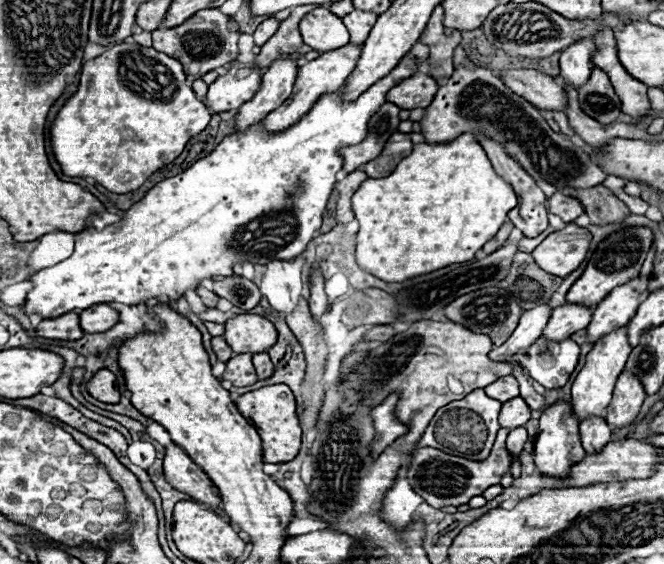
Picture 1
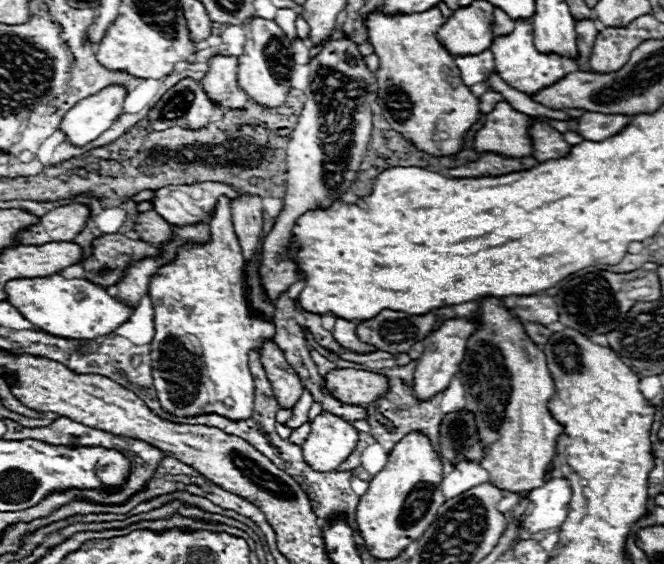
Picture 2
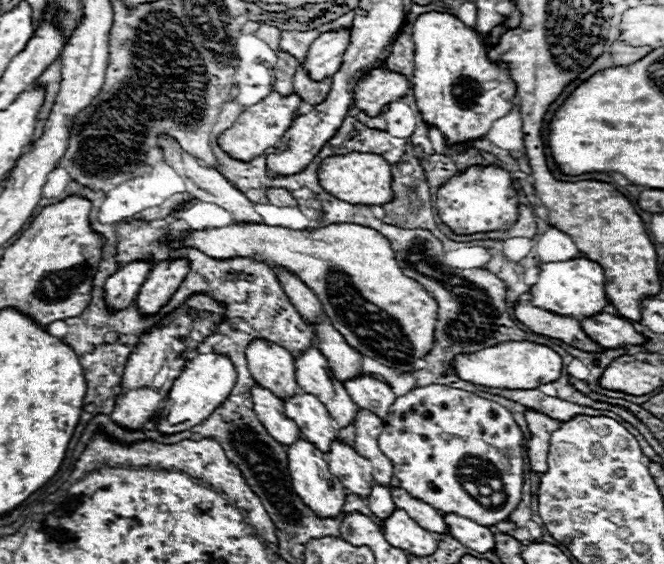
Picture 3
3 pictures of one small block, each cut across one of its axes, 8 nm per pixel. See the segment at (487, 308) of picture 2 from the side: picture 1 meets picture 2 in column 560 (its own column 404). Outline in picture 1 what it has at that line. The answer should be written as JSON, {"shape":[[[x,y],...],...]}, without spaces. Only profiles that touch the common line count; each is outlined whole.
{"shape":[[[390,394],[380,406],[376,406],[370,414],[374,418],[374,428],[376,428],[376,438],[374,442],[370,444],[370,450],[374,456],[382,454],[396,438],[404,436],[406,434],[406,428],[404,424],[400,424],[396,418],[394,418],[394,406],[396,406],[396,400],[398,400],[398,394]]]}

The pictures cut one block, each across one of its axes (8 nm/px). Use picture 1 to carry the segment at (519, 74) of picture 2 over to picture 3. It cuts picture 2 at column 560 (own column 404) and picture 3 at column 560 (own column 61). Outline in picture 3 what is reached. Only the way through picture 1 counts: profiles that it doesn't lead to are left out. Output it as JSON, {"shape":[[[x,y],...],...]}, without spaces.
{"shape":[[[574,258],[566,262],[544,262],[540,264],[540,278],[530,288],[532,304],[538,308],[544,308],[548,312],[570,316],[570,318],[590,318],[600,312],[604,312],[610,302],[606,300],[604,292],[604,270],[588,260],[588,258]]]}

